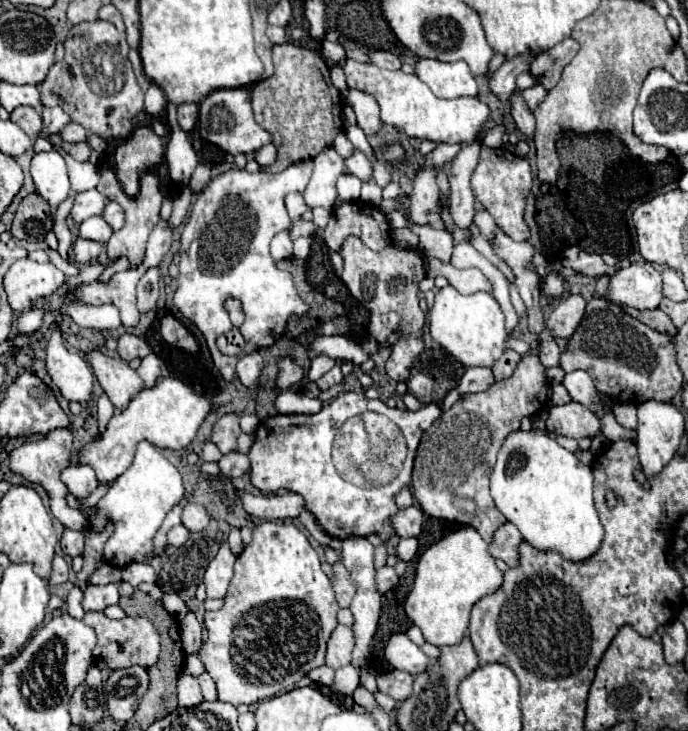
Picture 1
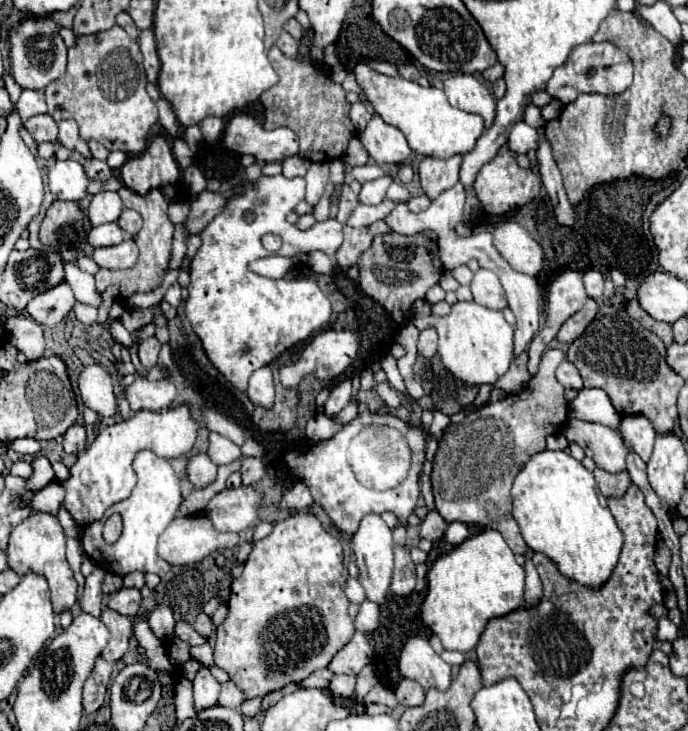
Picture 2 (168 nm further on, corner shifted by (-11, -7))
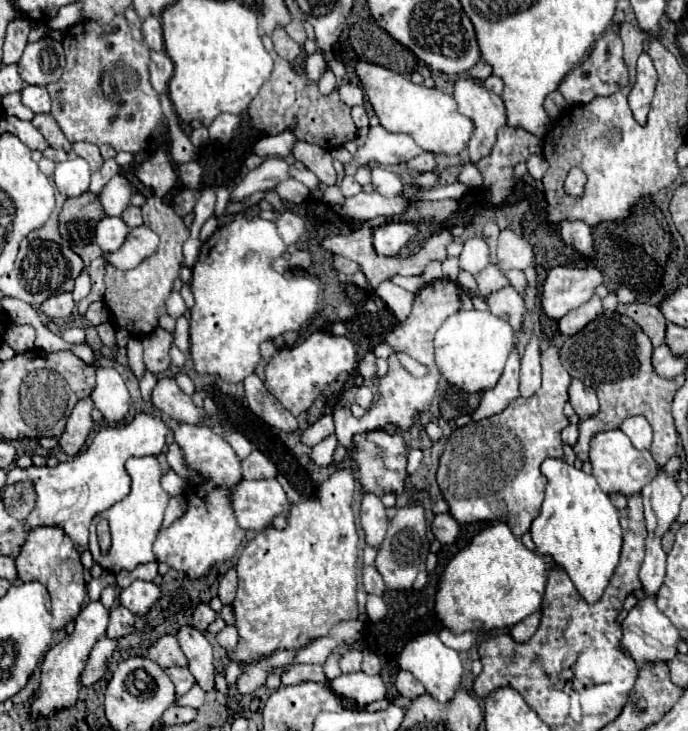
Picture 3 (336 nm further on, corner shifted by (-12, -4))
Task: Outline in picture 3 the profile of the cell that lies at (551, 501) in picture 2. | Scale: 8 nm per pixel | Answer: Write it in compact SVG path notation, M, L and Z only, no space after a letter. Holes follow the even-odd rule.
M548 457L542 461L540 471L548 483L540 515L530 527L532 541L540 553L550 555L554 563L568 573L578 593L588 603L596 603L602 597L620 559L622 529L618 509L600 489L594 475L576 469L564 459Z

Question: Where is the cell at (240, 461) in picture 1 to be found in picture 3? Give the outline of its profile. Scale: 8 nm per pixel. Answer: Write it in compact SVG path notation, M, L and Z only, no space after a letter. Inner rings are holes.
M252 451L242 461L242 475L244 479L270 479L276 477L276 467L266 455L262 455L260 451Z

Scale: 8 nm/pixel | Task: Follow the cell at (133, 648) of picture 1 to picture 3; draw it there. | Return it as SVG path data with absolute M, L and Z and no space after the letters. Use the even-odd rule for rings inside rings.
M122 605L114 607L110 611L110 625L108 625L108 631L106 631L106 637L108 639L120 639L120 637L126 637L128 633L134 631L134 621L136 617Z

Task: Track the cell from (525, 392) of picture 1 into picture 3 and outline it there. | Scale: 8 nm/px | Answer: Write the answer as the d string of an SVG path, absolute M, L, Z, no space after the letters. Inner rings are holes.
M550 345L546 351L542 351L542 387L538 393L528 399L520 397L512 401L504 413L482 421L470 421L464 427L456 427L448 435L438 467L438 487L448 501L450 515L458 523L502 521L516 537L522 537L530 531L532 519L540 513L546 487L544 475L540 473L540 461L544 461L544 457L564 457L560 433L568 425L568 417L564 415L564 403L568 401L568 381L570 375L560 363L558 347Z

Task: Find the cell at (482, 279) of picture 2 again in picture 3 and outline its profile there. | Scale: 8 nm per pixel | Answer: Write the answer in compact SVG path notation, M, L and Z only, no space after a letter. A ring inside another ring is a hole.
M510 285L490 293L488 295L488 307L492 313L504 317L514 329L522 329L526 305L524 305L524 299Z

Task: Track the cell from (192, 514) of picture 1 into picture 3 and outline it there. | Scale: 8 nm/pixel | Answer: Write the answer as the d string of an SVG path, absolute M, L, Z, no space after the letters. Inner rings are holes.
M276 479L240 481L230 489L230 505L242 529L264 529L286 505L286 493Z

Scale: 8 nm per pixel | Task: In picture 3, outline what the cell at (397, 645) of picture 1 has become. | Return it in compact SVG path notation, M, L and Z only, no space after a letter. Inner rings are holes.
M424 633L424 635L418 635L412 641L408 641L408 645L404 645L404 649L400 653L398 663L400 663L402 671L410 671L426 687L426 693L430 693L438 701L450 701L452 693L456 693L456 689L460 687L460 679L462 679L460 657L454 649L442 645L442 641L436 637L436 633Z

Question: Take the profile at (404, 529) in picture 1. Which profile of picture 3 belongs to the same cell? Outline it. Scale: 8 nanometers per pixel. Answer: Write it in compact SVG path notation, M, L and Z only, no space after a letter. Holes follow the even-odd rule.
M440 513L432 521L432 533L440 543L454 543L454 539L458 537L458 531L460 531L460 525L450 513Z

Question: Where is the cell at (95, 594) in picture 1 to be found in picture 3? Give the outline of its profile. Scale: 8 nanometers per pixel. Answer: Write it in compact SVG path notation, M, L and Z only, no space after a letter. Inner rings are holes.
M134 581L130 587L122 589L120 603L130 609L134 615L148 613L148 609L154 605L154 601L160 597L160 587L148 581Z

